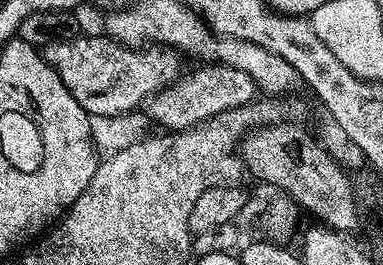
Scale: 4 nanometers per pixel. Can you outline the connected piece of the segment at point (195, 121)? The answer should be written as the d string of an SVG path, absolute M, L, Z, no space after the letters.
M216 62L197 66L194 72L186 71L180 80L176 80L162 92L150 96L144 105L146 112L157 124L162 124L162 129L175 132L185 132L189 128L196 128L223 110L231 110L232 107L243 106L251 103L258 95L257 84L251 78L251 74L243 74L243 70L235 70L226 64Z

